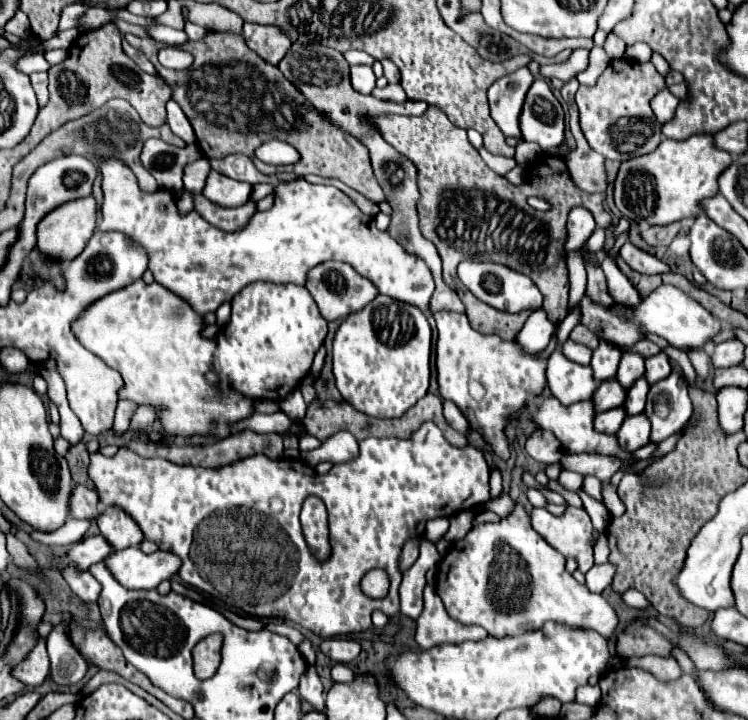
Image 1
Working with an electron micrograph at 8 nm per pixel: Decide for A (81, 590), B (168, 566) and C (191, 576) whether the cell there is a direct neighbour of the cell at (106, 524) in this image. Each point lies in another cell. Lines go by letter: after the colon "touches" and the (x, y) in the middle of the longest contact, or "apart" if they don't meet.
A: apart
B: touches (126, 547)
C: touches (130, 516)

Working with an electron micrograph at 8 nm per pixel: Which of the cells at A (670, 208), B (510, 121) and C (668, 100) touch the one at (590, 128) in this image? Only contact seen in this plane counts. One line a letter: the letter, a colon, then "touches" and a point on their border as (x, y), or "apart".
A: touches (644, 154)
B: apart
C: touches (652, 109)

